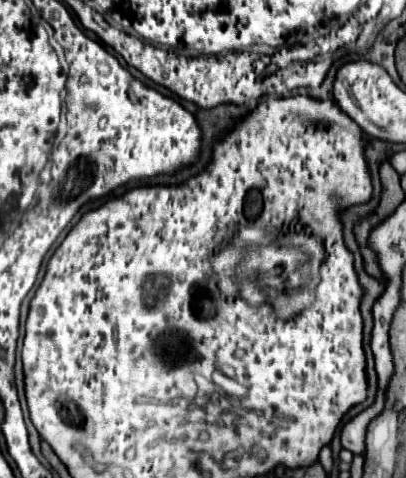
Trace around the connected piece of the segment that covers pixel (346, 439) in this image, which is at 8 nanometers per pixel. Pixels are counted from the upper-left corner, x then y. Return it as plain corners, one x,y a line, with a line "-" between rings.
373,404
369,408
365,408
361,414
357,414
355,418
351,418
343,428
341,428
341,446
345,450
355,452
355,454
363,454
365,446
363,446
363,440
365,440
365,428
369,424
371,418
375,418
379,412
379,406

